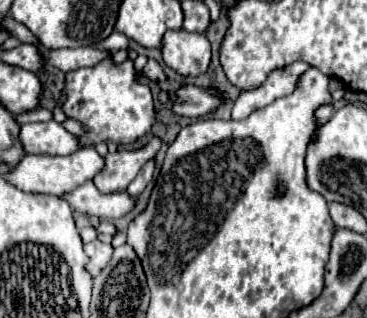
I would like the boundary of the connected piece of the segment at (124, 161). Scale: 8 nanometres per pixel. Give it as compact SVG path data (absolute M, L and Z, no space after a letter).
M152 138L140 150L116 150L108 152L104 158L104 168L94 176L94 184L102 194L122 192L136 178L140 168L154 158L158 148L162 146L160 138Z

